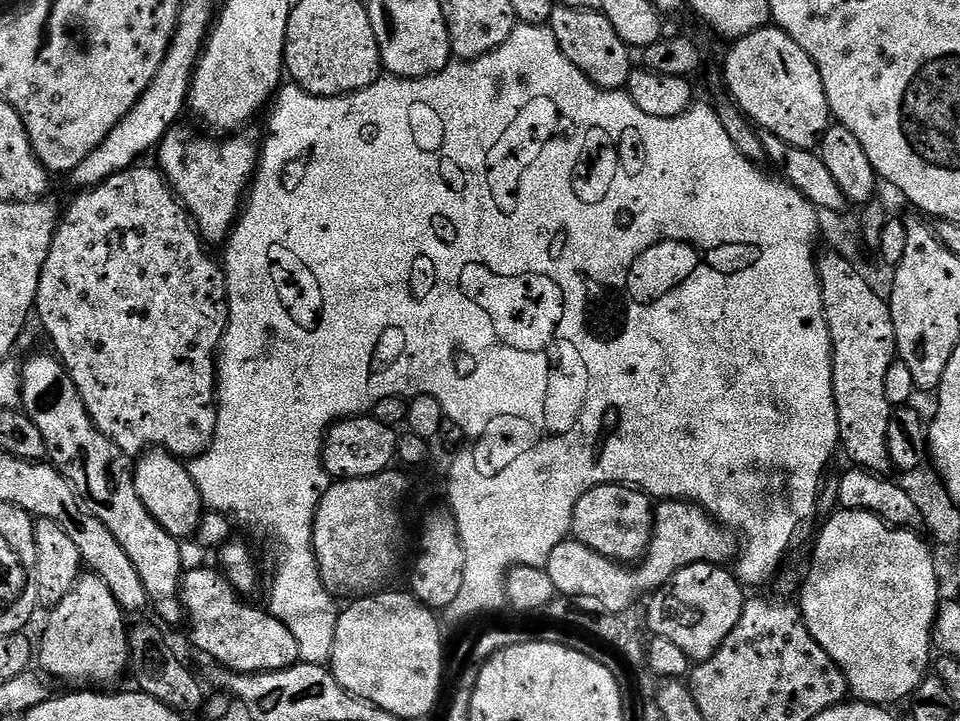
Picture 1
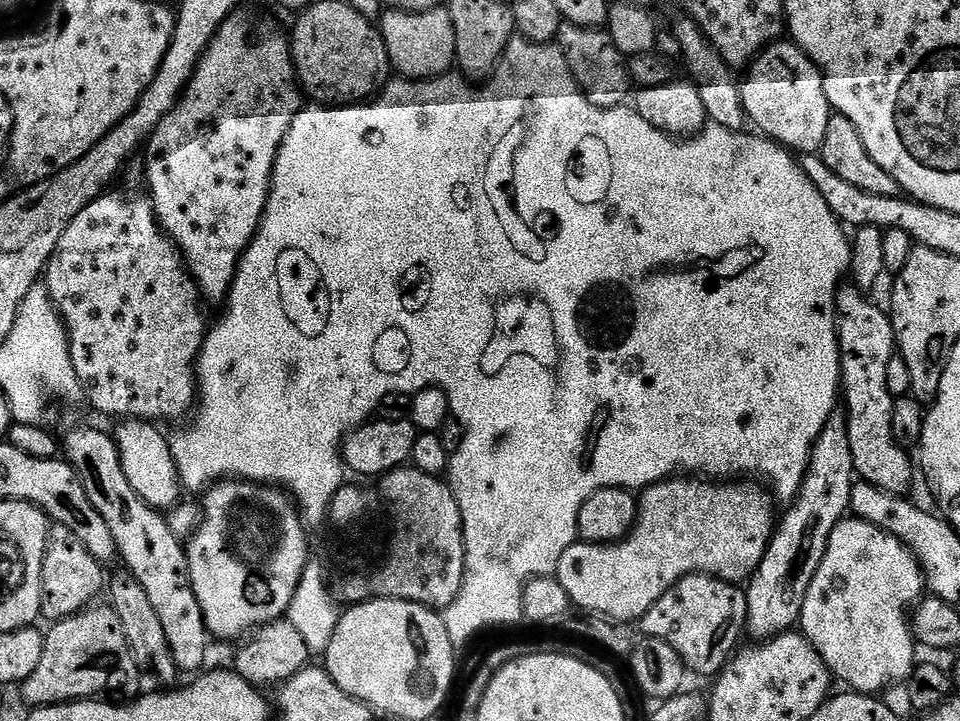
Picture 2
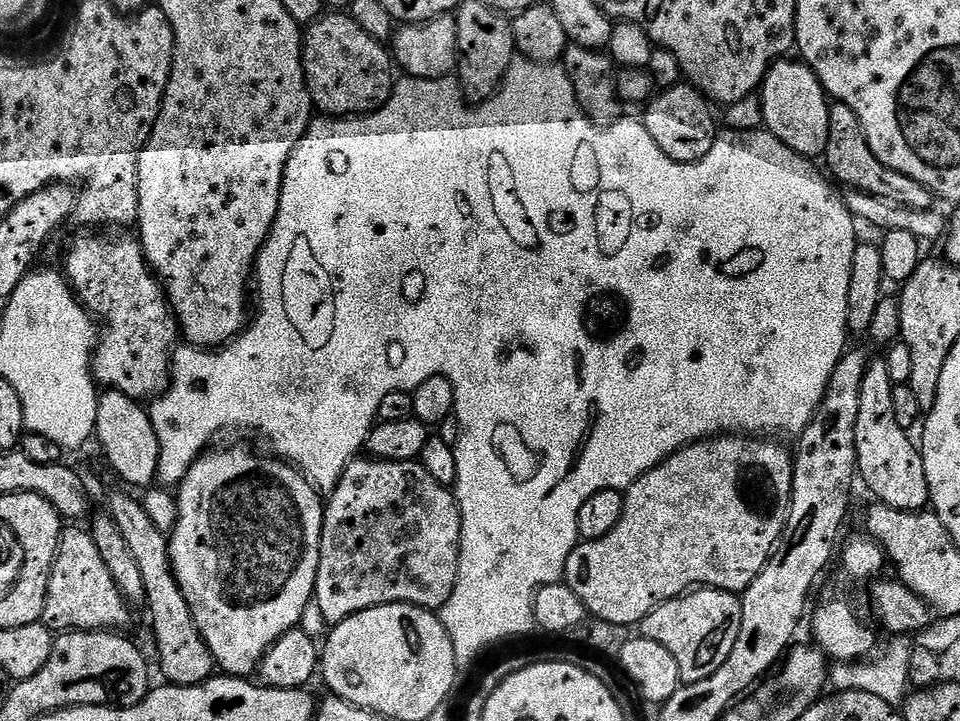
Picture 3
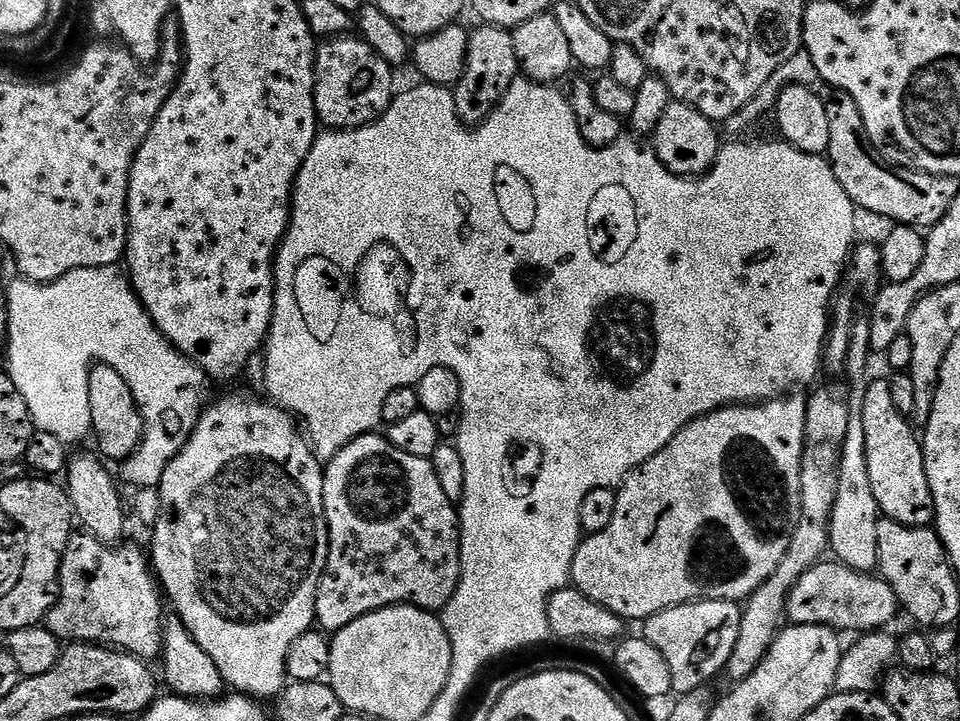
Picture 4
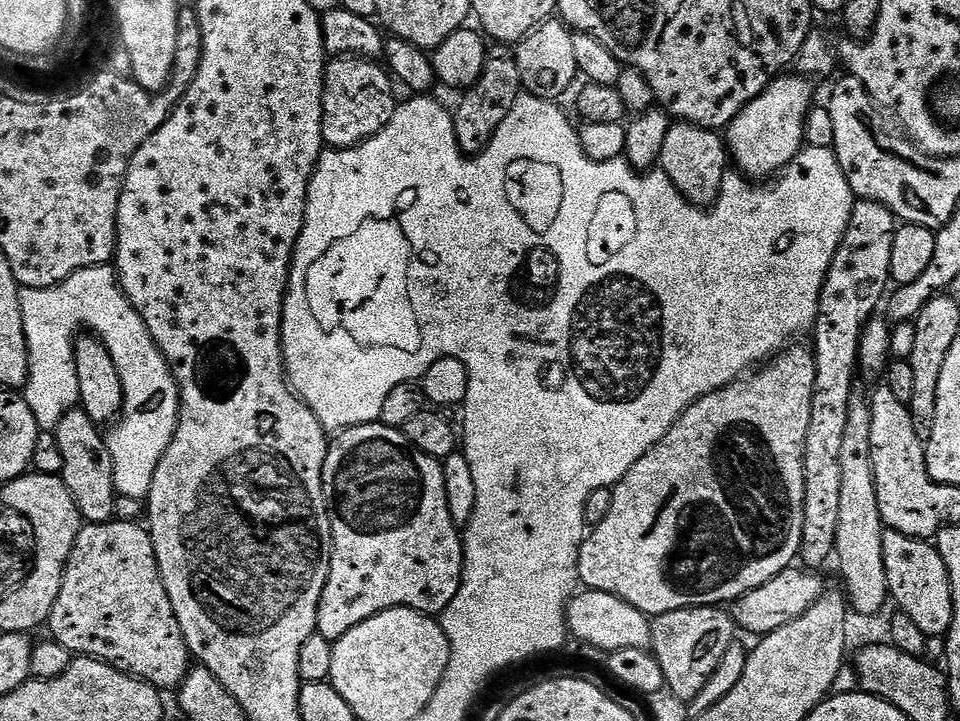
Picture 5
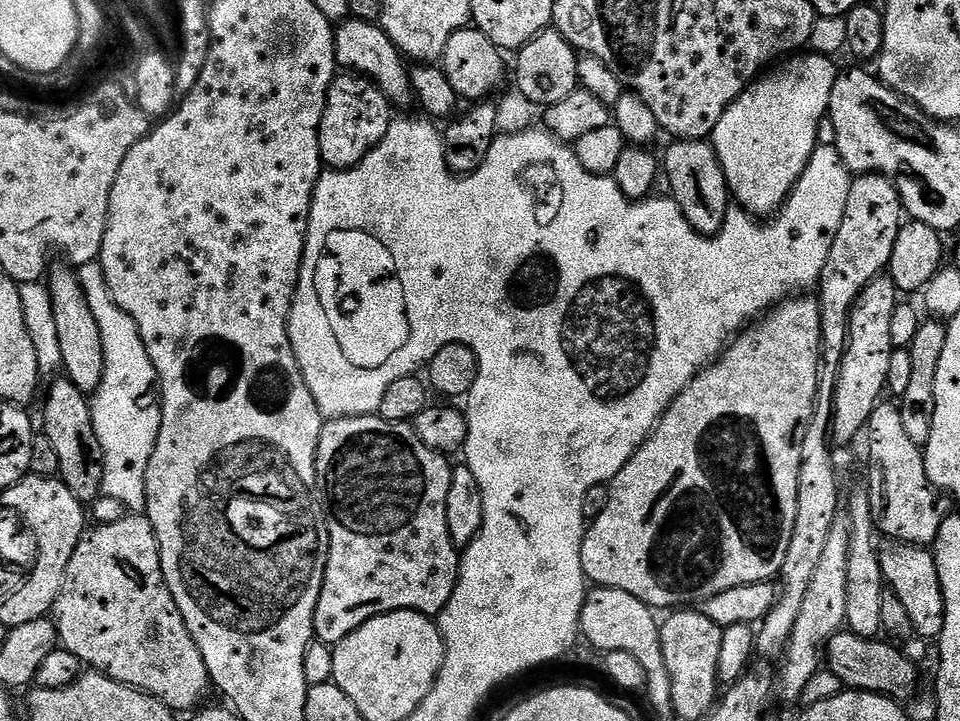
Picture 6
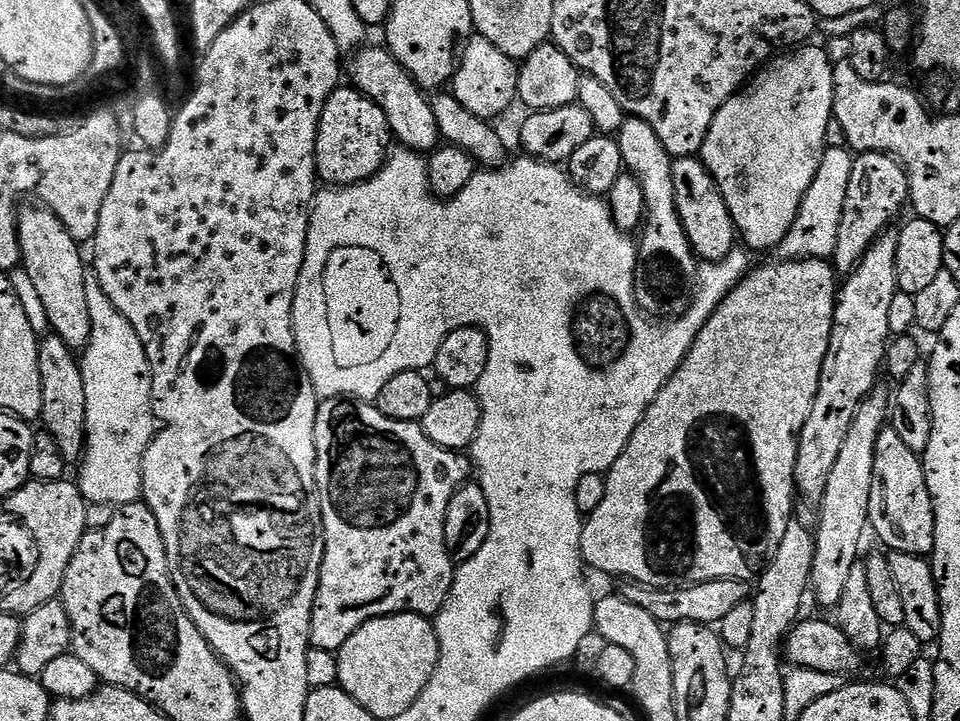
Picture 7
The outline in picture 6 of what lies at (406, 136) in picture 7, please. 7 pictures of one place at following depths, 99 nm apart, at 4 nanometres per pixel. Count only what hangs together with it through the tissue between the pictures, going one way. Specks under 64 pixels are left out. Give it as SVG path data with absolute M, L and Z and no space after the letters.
M355 18L339 21L334 28L334 50L336 63L341 69L351 70L371 80L393 105L413 103L412 83L408 77L409 69L404 68L405 57L401 56L394 42L390 42L390 38L384 33L379 23Z

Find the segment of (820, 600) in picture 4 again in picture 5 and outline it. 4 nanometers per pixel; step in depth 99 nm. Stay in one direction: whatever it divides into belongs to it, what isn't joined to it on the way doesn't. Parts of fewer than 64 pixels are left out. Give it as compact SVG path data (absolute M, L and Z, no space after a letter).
M793 566L782 570L770 582L758 586L747 592L742 599L731 605L730 615L736 622L741 633L753 632L756 638L769 636L774 630L786 626L786 622L794 622L794 618L802 618L818 598L822 598L826 591L824 580L812 570L805 570L800 566Z

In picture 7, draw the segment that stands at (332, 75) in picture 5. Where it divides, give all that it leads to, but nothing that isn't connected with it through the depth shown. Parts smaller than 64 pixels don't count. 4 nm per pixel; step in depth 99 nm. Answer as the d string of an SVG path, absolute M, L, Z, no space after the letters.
M337 86L330 94L318 122L316 175L328 186L360 184L378 174L393 144L392 131L380 107L370 102L370 98L366 98L357 88Z

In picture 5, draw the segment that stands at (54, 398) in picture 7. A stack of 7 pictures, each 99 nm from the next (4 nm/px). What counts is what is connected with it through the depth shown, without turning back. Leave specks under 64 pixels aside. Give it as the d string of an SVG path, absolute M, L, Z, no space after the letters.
M73 406L54 426L54 435L58 450L62 450L59 477L66 490L70 490L70 498L74 498L74 506L78 506L81 521L90 524L109 523L117 515L118 493L114 486L114 470L105 433L84 413L83 408Z

